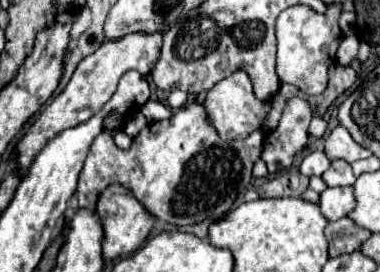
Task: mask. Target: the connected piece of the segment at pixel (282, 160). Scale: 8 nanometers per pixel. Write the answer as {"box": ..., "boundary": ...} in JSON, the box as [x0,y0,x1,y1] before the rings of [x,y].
{"box":[261,98,311,174],"boundary":[[[291,98],[287,102],[277,130],[265,134],[261,158],[269,166],[271,174],[279,172],[281,168],[289,168],[295,152],[299,152],[307,144],[307,128],[311,118],[311,108],[305,100]]]}

